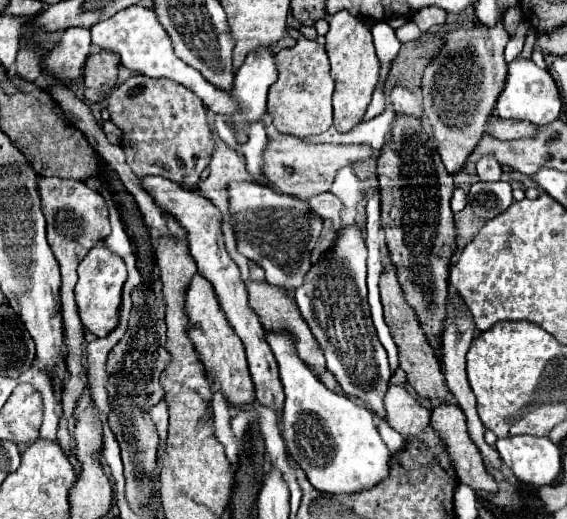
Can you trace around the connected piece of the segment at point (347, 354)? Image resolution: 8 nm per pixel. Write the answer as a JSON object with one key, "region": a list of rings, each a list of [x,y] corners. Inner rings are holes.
{"region":[[[358,224],[348,226],[338,234],[336,246],[324,256],[324,260],[312,266],[306,284],[296,288],[294,300],[326,356],[328,370],[336,376],[342,390],[348,396],[364,400],[372,412],[384,418],[382,400],[392,372],[388,354],[374,332],[366,302],[366,244]]]}

